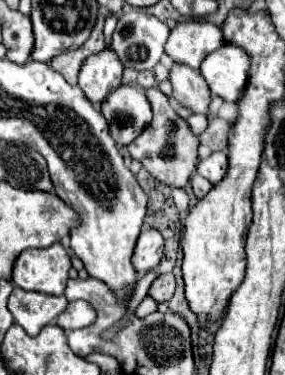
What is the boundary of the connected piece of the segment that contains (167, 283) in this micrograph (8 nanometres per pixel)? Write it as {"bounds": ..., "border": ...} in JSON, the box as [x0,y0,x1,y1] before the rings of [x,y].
{"bounds":[149,274,175,304],"border":[[[161,274],[161,276],[151,284],[151,288],[149,288],[149,296],[151,296],[157,304],[171,300],[173,292],[175,292],[175,278],[173,278],[173,274]]]}

